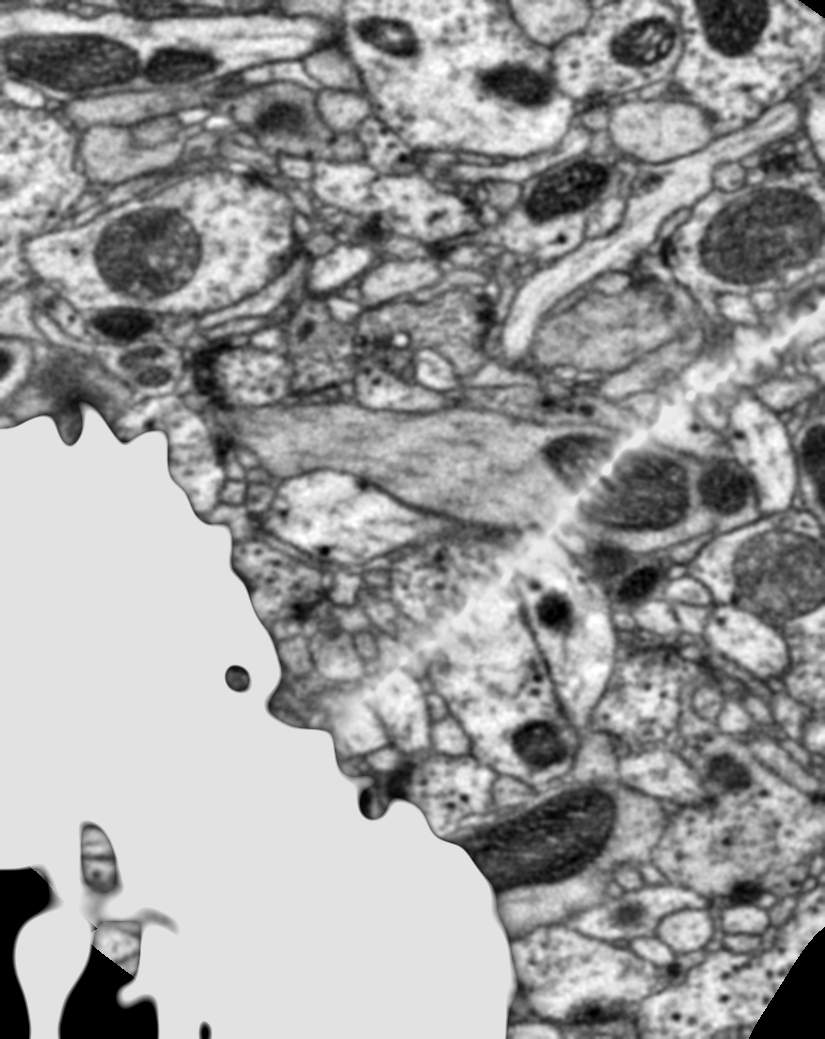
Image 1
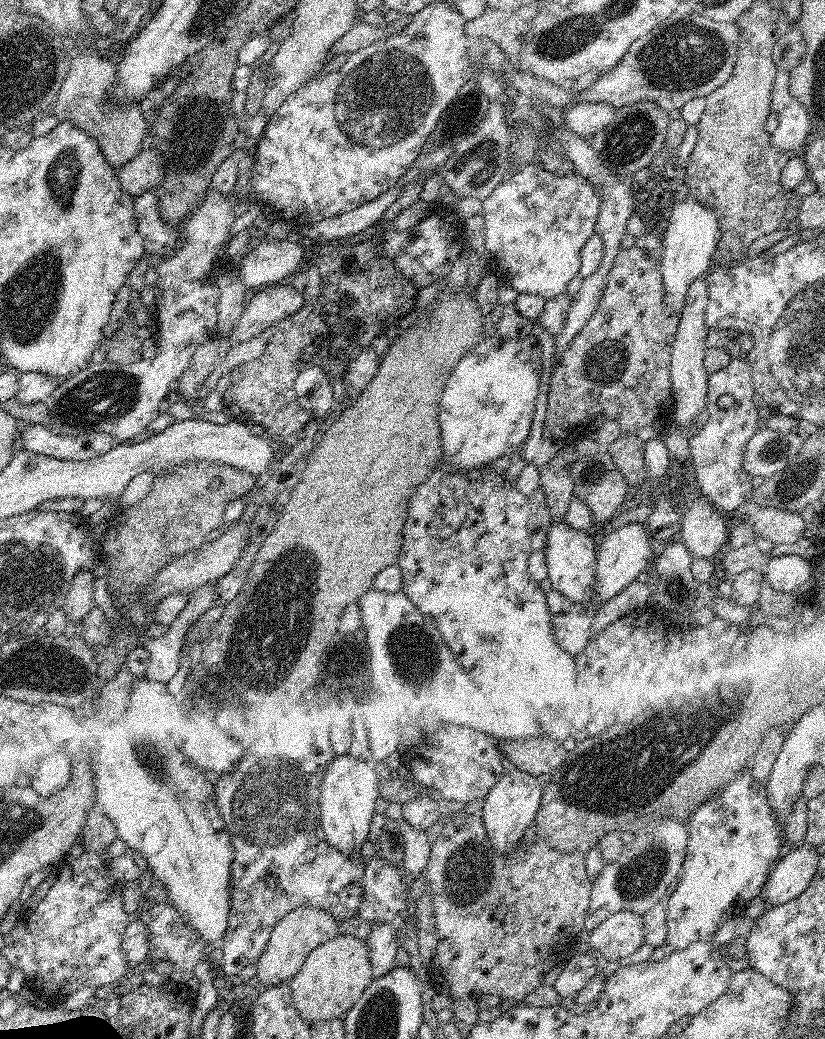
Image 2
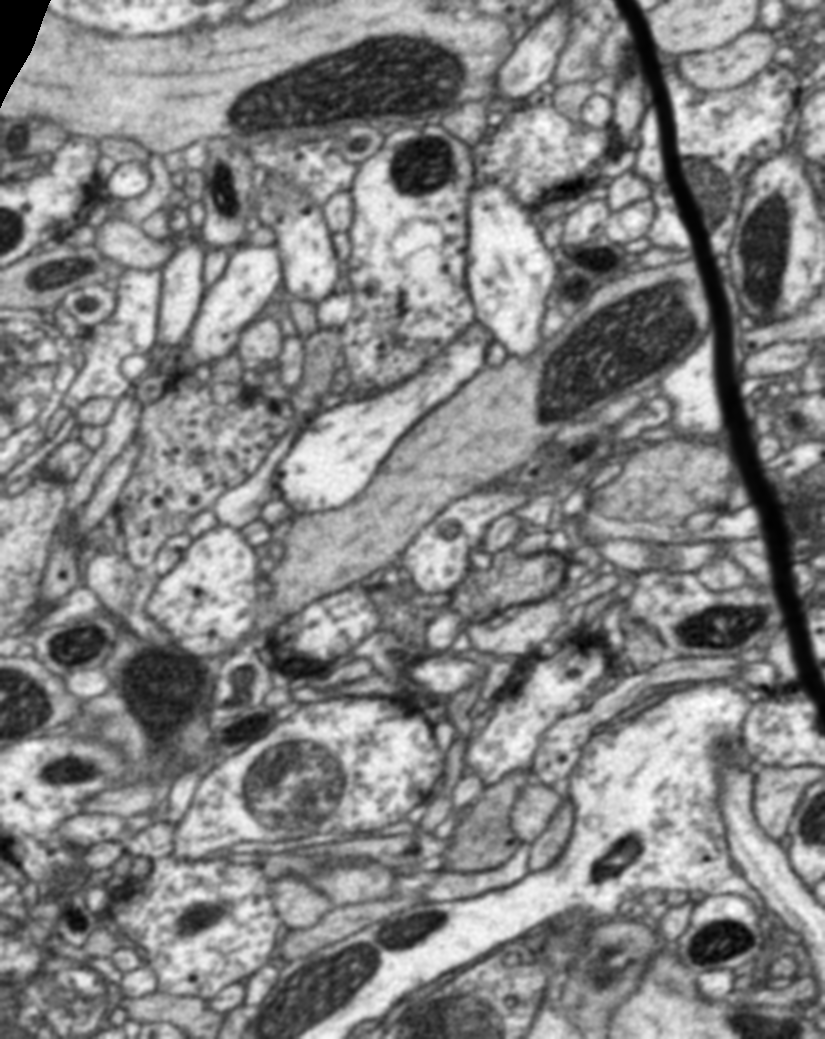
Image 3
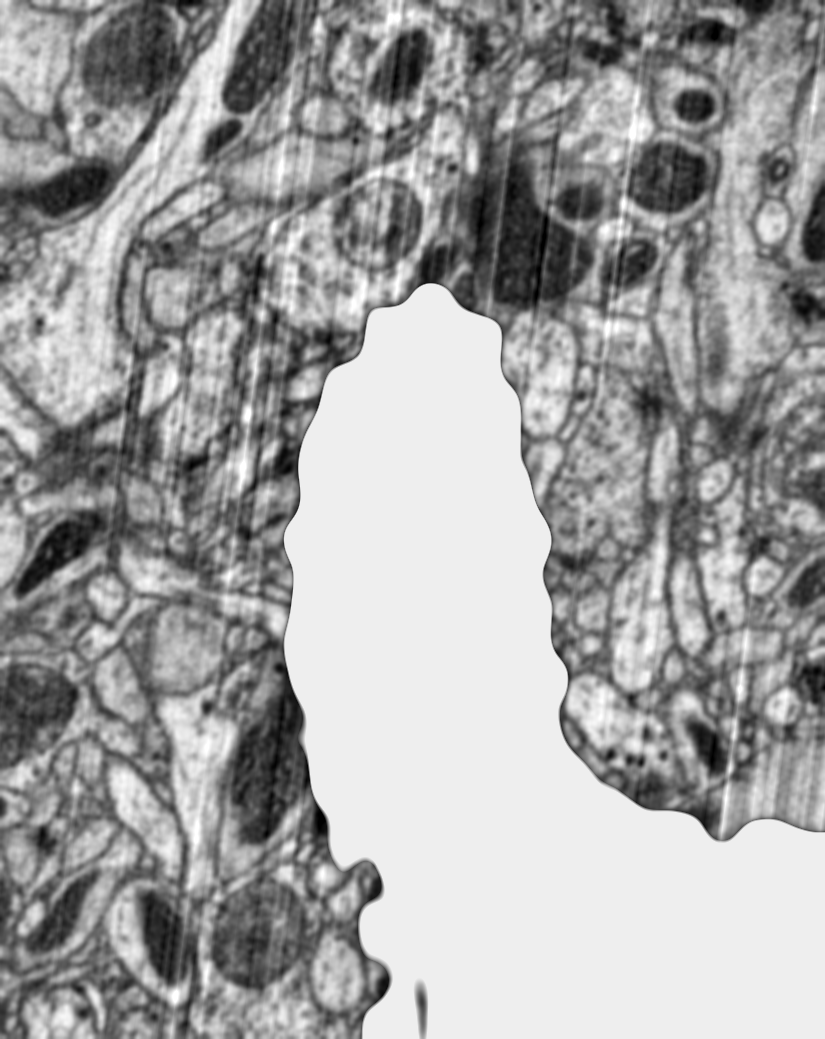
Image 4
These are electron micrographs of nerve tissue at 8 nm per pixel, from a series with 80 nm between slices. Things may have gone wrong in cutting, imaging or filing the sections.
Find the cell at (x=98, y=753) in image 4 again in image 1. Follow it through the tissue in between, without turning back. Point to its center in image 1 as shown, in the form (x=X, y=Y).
(x=737, y=310)

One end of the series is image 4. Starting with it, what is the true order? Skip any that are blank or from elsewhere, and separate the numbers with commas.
4, 3, 1, 2

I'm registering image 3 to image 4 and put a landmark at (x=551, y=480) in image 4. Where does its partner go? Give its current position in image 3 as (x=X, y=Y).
(x=245, y=481)

